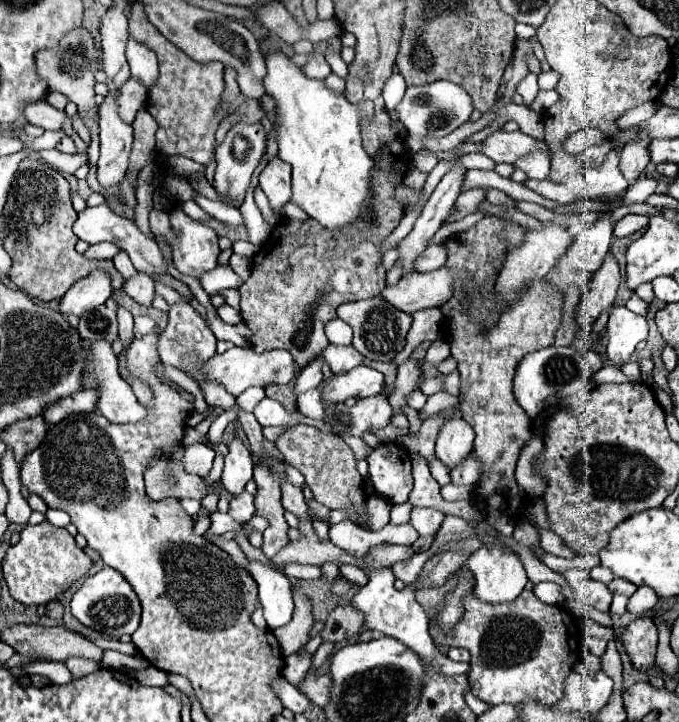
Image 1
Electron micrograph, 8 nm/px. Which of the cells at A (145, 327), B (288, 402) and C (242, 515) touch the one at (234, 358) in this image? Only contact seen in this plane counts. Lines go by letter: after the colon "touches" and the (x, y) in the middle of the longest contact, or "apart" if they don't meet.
A: apart
B: touches (279, 384)
C: apart

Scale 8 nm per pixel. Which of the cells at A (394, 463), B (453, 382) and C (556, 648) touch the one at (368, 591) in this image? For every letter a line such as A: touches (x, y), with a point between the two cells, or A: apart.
A: apart
B: apart
C: touches (427, 621)

